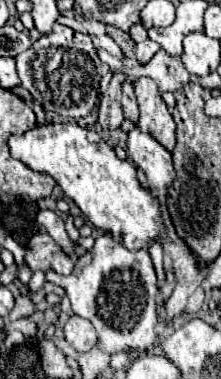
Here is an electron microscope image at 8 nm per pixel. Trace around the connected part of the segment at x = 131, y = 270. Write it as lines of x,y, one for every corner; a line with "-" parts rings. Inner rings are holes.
110,234
96,238
94,248
76,260
70,276
48,272
46,280
64,288
72,302
74,314
92,322
98,330
98,346
104,352
118,350
148,350
154,346
158,316
156,316
156,274
148,250
128,250

